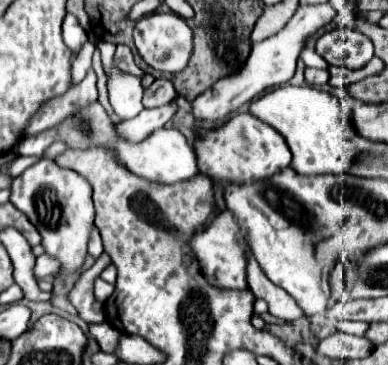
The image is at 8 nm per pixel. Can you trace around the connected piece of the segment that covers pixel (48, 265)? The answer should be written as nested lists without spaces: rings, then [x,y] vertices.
[[[42,254],[36,258],[36,266],[34,266],[34,276],[40,280],[40,278],[52,278],[60,268],[60,262],[50,256],[50,254]]]

